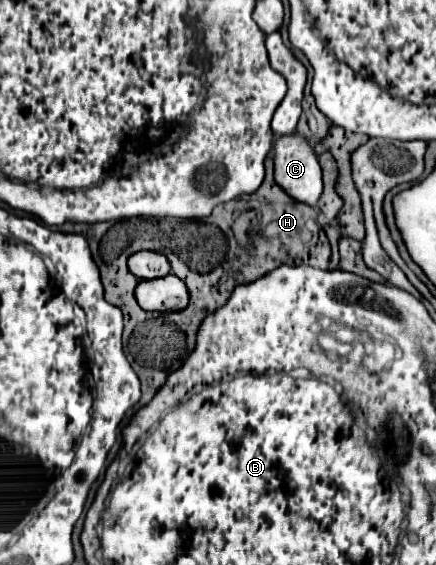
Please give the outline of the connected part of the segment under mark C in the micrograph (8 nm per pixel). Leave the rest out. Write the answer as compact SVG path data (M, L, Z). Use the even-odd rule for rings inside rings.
M299 134L279 136L273 146L275 182L299 202L315 206L323 192L321 168L307 138Z

